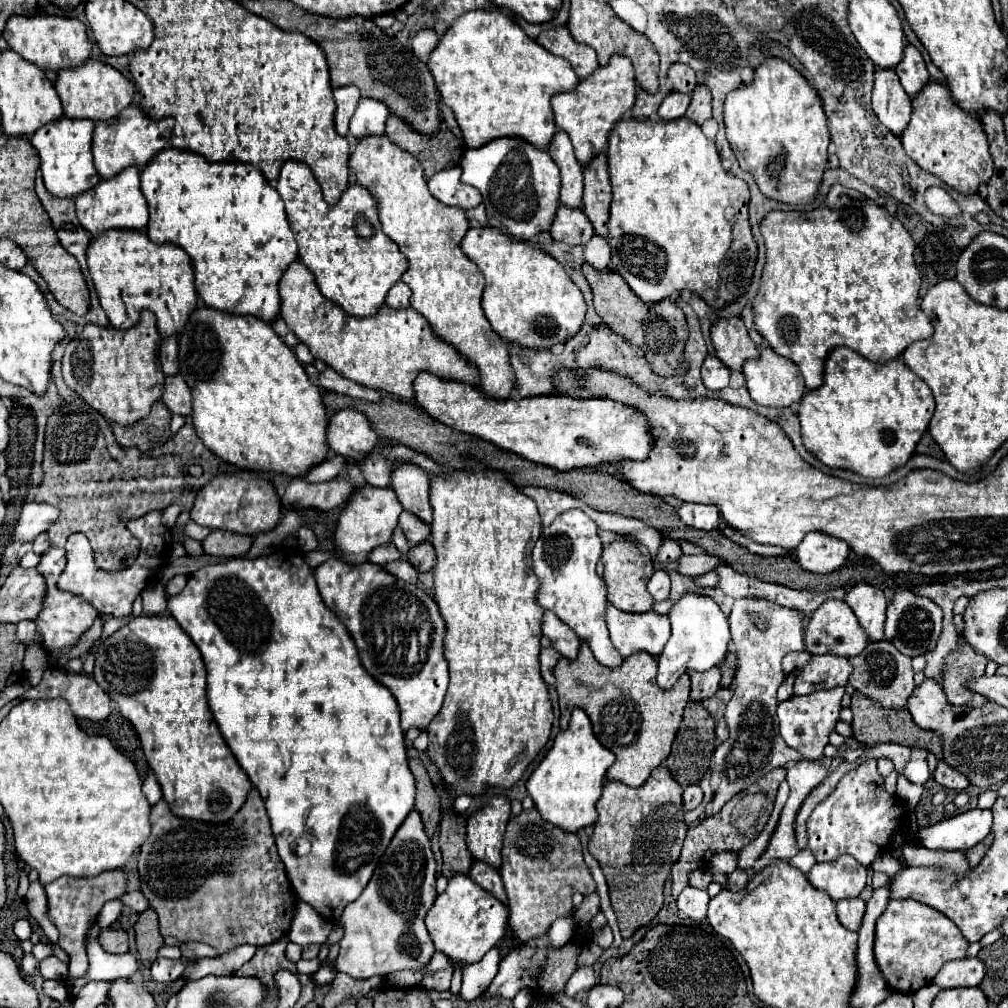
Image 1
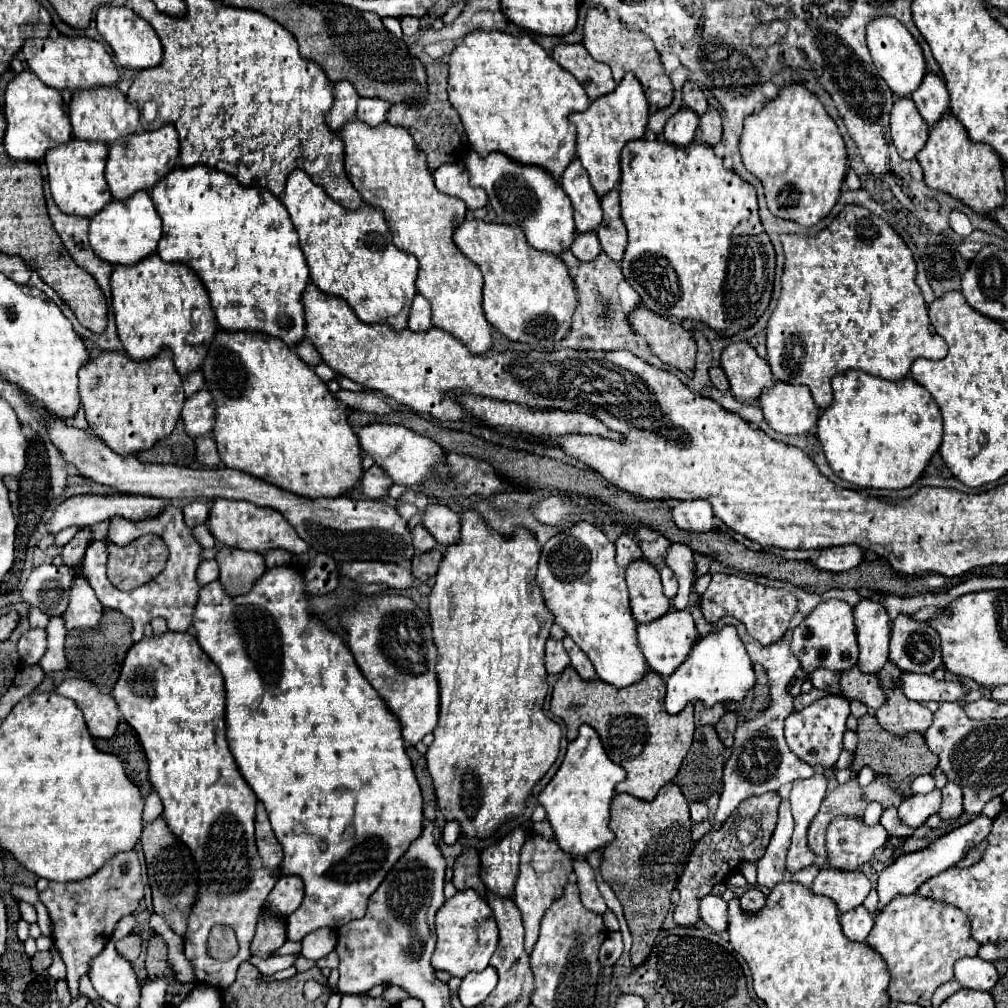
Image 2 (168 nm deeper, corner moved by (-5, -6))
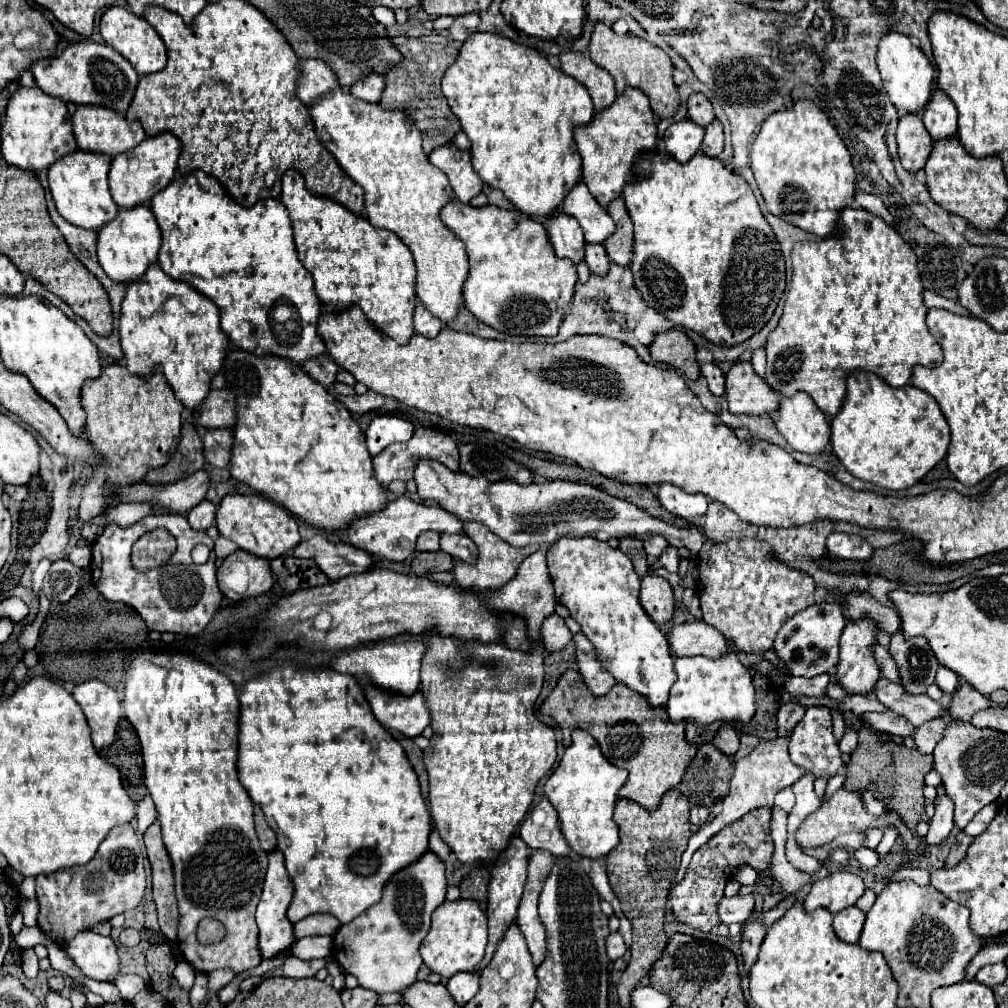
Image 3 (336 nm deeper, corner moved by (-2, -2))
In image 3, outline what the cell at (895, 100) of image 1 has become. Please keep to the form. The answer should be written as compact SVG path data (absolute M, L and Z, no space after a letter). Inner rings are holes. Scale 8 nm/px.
M906 113L900 117L896 129L896 141L902 167L906 171L922 169L932 151L932 137L918 115Z

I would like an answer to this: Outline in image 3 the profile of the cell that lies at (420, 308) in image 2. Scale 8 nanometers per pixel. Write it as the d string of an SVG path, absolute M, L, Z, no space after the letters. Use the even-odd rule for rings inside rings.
M422 301L416 303L416 313L414 313L414 329L416 333L420 335L426 335L426 337L436 337L442 329L442 321L432 315L426 305L422 305Z

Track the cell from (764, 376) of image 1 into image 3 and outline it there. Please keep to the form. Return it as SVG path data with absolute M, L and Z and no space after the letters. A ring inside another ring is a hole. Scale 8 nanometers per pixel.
M798 391L792 397L782 397L778 411L774 411L774 425L780 431L780 435L788 441L788 445L796 451L822 453L830 443L830 417L822 413L812 401L812 397L804 391Z

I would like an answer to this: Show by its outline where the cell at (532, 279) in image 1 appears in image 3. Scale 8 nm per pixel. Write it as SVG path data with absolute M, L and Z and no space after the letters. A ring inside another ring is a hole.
M452 199L440 211L440 217L444 225L466 245L466 255L470 261L470 273L464 285L466 309L472 311L486 325L506 335L554 337L566 315L566 307L572 301L574 295L572 289L578 277L576 277L576 265L572 261L554 257L554 251L546 241L544 225L518 211L506 211L496 205L472 207L472 205L462 205L458 199Z

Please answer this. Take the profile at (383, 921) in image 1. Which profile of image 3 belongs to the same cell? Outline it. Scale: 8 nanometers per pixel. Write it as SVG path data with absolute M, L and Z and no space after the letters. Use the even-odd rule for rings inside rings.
M426 851L418 861L396 871L382 889L382 899L354 921L340 925L334 935L332 957L344 973L354 975L360 987L382 993L402 993L408 989L422 967L418 953L422 939L430 931L432 911L446 899L444 863L436 853Z

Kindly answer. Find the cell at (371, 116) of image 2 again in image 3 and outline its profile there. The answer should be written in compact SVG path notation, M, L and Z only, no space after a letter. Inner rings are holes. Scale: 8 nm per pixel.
M370 73L366 81L358 81L358 85L350 87L350 93L366 103L378 103L382 91L384 91L384 77L378 77L376 73Z

